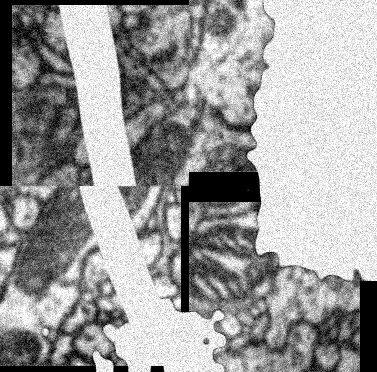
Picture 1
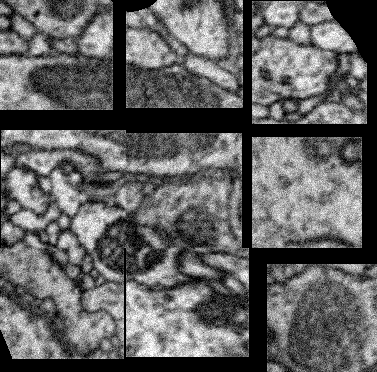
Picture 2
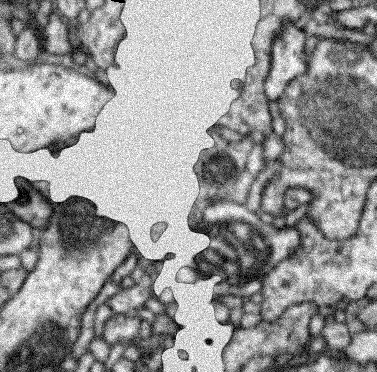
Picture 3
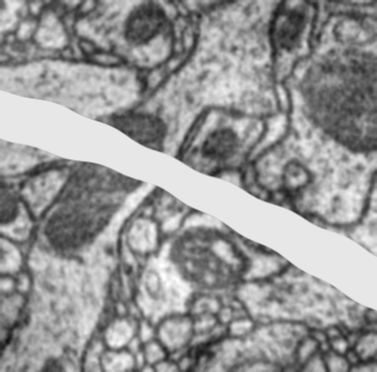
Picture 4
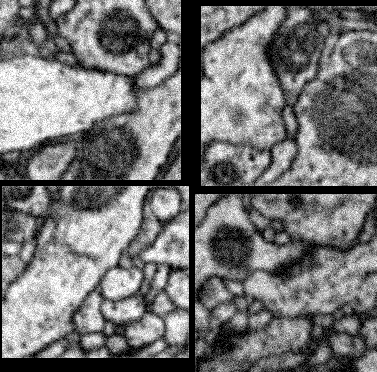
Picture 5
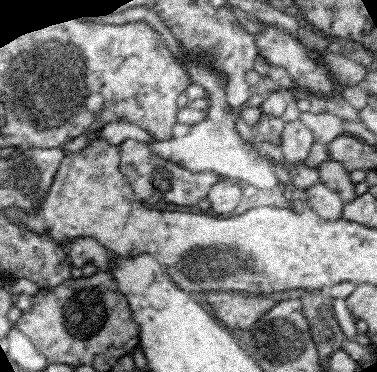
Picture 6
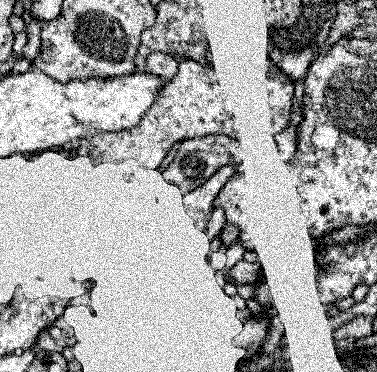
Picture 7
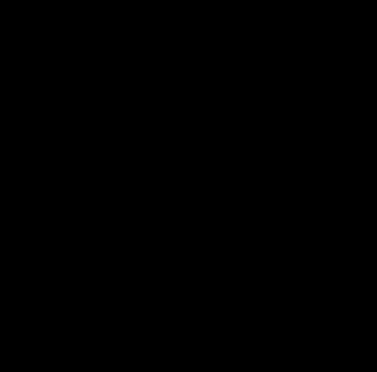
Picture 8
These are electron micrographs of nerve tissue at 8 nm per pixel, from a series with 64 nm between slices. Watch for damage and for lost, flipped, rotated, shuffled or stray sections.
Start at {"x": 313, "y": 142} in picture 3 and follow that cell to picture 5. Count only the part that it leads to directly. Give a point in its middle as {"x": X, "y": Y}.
{"x": 360, "y": 122}

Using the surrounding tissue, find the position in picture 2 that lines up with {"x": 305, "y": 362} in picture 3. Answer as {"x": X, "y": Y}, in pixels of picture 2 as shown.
{"x": 69, "y": 351}

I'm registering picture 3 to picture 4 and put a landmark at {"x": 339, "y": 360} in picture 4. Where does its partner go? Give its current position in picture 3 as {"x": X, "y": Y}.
{"x": 341, "y": 331}

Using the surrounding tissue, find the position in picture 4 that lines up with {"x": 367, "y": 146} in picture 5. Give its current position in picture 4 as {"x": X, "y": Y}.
{"x": 360, "y": 129}

